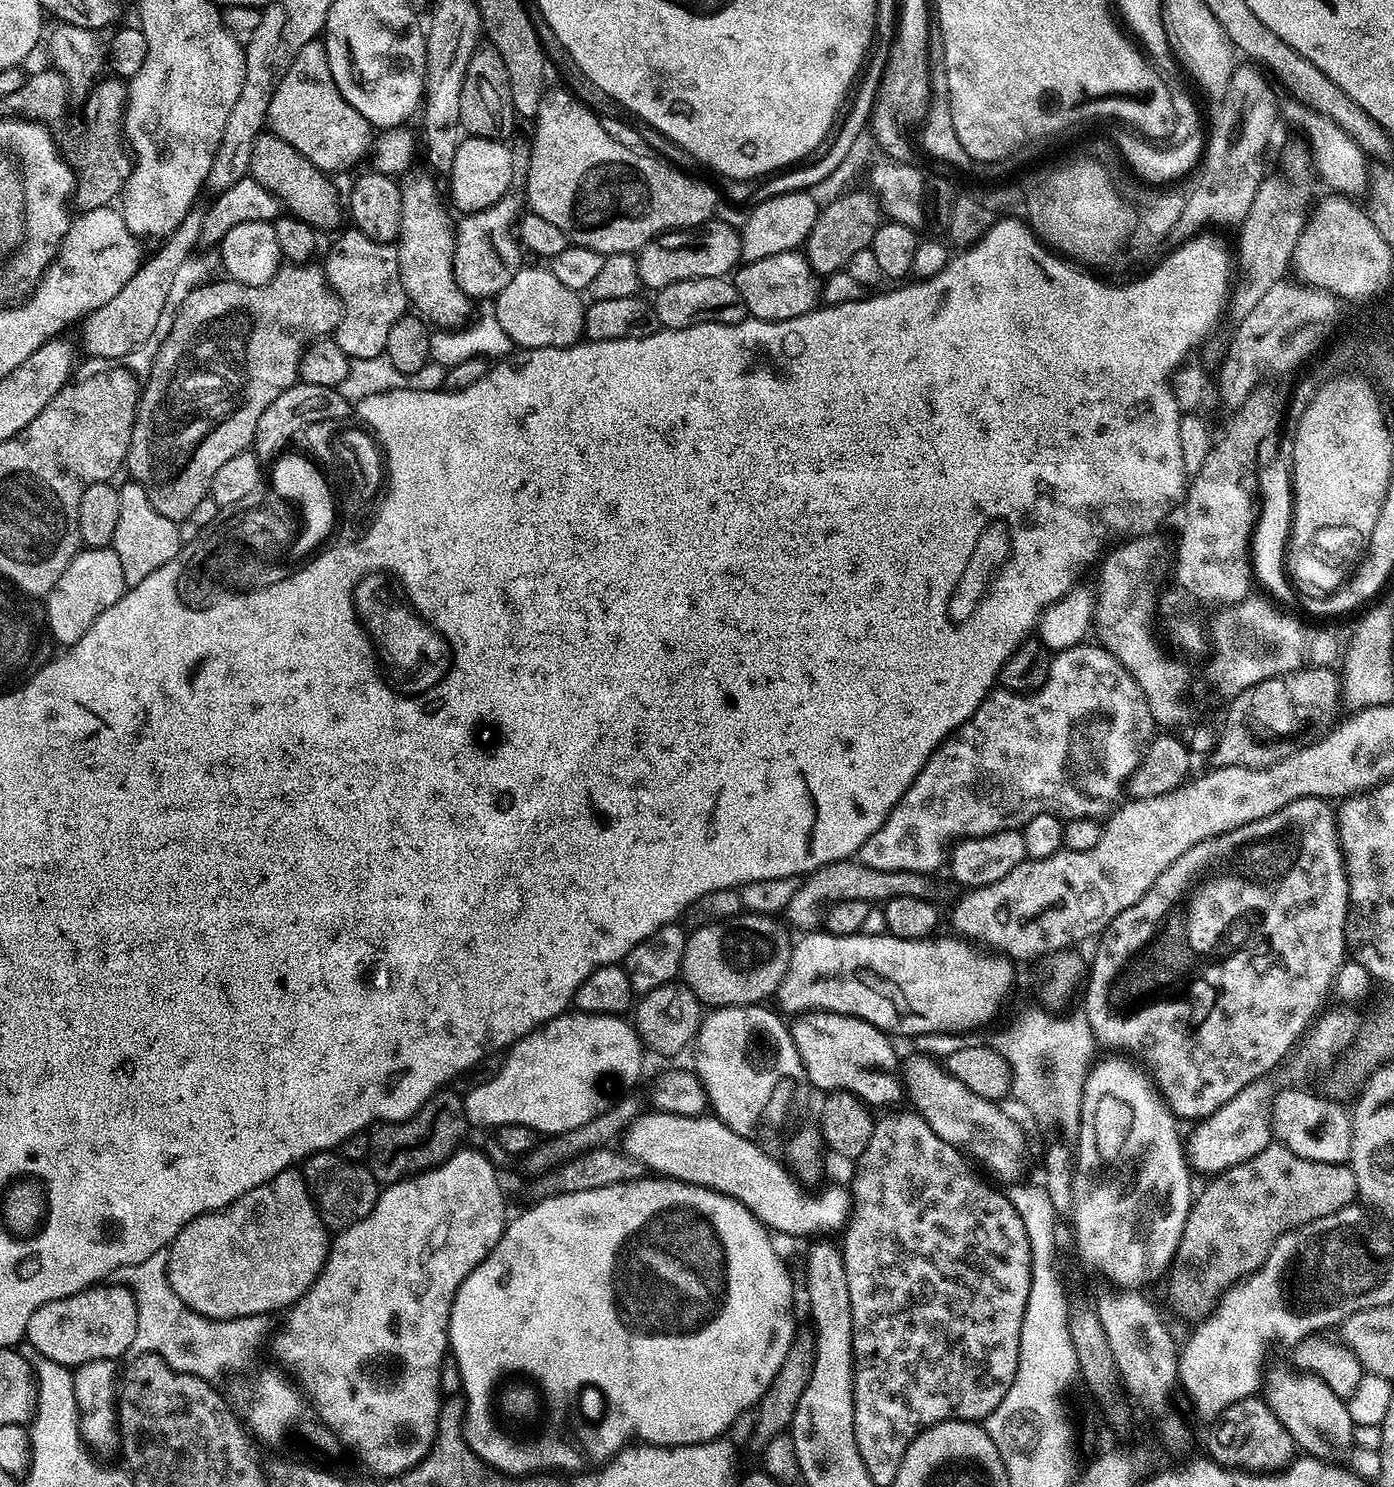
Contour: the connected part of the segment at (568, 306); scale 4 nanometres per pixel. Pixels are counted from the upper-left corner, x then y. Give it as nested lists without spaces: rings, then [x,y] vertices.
[[[521,266],[518,274],[494,298],[498,323],[510,334],[517,349],[568,348],[584,336],[584,309],[581,297],[562,286],[547,268]]]

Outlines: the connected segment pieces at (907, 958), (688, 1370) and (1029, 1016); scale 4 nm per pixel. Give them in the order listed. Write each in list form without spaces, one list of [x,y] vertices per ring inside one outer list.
[[[827,930],[803,933],[792,945],[788,973],[778,989],[779,1007],[791,1014],[815,1010],[857,1016],[893,1037],[928,1036],[931,1032],[971,1033],[976,1030],[972,1028],[990,1023],[999,1014],[1004,999],[1012,992],[1016,972],[1008,956],[992,950],[983,952],[980,949],[983,947],[952,936],[944,936],[941,940],[903,940],[887,934],[835,936]]]
[[[645,1174],[638,1180],[630,1182],[618,1182],[614,1186],[598,1186],[598,1190],[578,1190],[578,1194],[562,1194],[561,1196],[548,1196],[545,1200],[535,1201],[531,1205],[533,1208],[525,1210],[521,1216],[516,1216],[507,1221],[504,1225],[504,1233],[499,1242],[490,1250],[487,1258],[480,1263],[475,1270],[462,1282],[462,1286],[456,1292],[456,1297],[452,1303],[452,1313],[448,1323],[448,1343],[450,1345],[450,1356],[456,1360],[461,1372],[462,1395],[467,1400],[486,1400],[493,1402],[492,1395],[495,1392],[520,1392],[520,1416],[510,1416],[506,1422],[502,1422],[502,1429],[506,1432],[522,1432],[522,1430],[570,1430],[578,1432],[578,1422],[576,1421],[576,1395],[583,1388],[597,1388],[604,1395],[604,1417],[590,1428],[590,1438],[592,1444],[582,1448],[582,1454],[578,1457],[579,1461],[592,1463],[596,1466],[601,1462],[607,1461],[616,1455],[621,1448],[629,1442],[640,1441],[646,1444],[663,1444],[665,1446],[675,1446],[678,1444],[706,1444],[710,1440],[723,1437],[731,1429],[733,1422],[739,1418],[743,1412],[755,1409],[759,1404],[762,1394],[774,1382],[774,1374],[778,1374],[778,1366],[786,1359],[786,1350],[790,1350],[790,1342],[796,1335],[798,1327],[797,1321],[792,1321],[792,1276],[788,1273],[786,1265],[780,1261],[780,1256],[776,1253],[776,1248],[772,1245],[773,1237],[769,1229],[758,1217],[751,1212],[742,1202],[738,1202],[733,1196],[727,1196],[721,1192],[716,1192],[712,1188],[703,1188],[697,1184],[687,1184],[681,1180],[669,1180],[663,1176],[655,1174]]]
[[[1040,1006],[1035,1007],[1026,1009],[1009,1028],[990,1033],[986,1036],[986,1043],[998,1050],[998,1054],[1002,1054],[1002,1058],[1006,1058],[1006,1062],[1012,1068],[1011,1099],[1016,1099],[1030,1115],[1036,1116],[1042,1127],[1057,1128],[1062,1135],[1076,1138],[1080,1135],[1084,1083],[1093,1067],[1092,1055],[1098,1052],[1098,1045],[1090,1030],[1090,1022],[1082,1014],[1062,1017],[1064,1015],[1053,1014]]]

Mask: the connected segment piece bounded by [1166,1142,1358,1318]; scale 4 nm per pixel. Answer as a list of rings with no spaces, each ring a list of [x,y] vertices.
[[[1275,1142],[1262,1150],[1262,1154],[1254,1154],[1254,1158],[1227,1168],[1209,1180],[1212,1181],[1201,1192],[1199,1189],[1198,1195],[1193,1199],[1182,1238],[1178,1242],[1176,1257],[1166,1273],[1168,1296],[1172,1299],[1173,1306],[1180,1312],[1193,1312],[1196,1318],[1207,1316],[1219,1305],[1229,1288],[1236,1287],[1258,1271],[1278,1237],[1293,1228],[1300,1228],[1349,1207],[1358,1196],[1356,1179],[1347,1163],[1331,1164],[1298,1158],[1298,1154]]]

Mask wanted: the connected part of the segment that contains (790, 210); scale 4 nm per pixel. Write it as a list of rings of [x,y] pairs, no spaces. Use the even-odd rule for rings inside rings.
[[[811,191],[787,192],[756,204],[753,212],[751,210],[747,213],[744,226],[739,229],[741,261],[761,260],[799,249],[807,241],[814,222],[820,217],[821,205],[816,204],[812,195]]]

